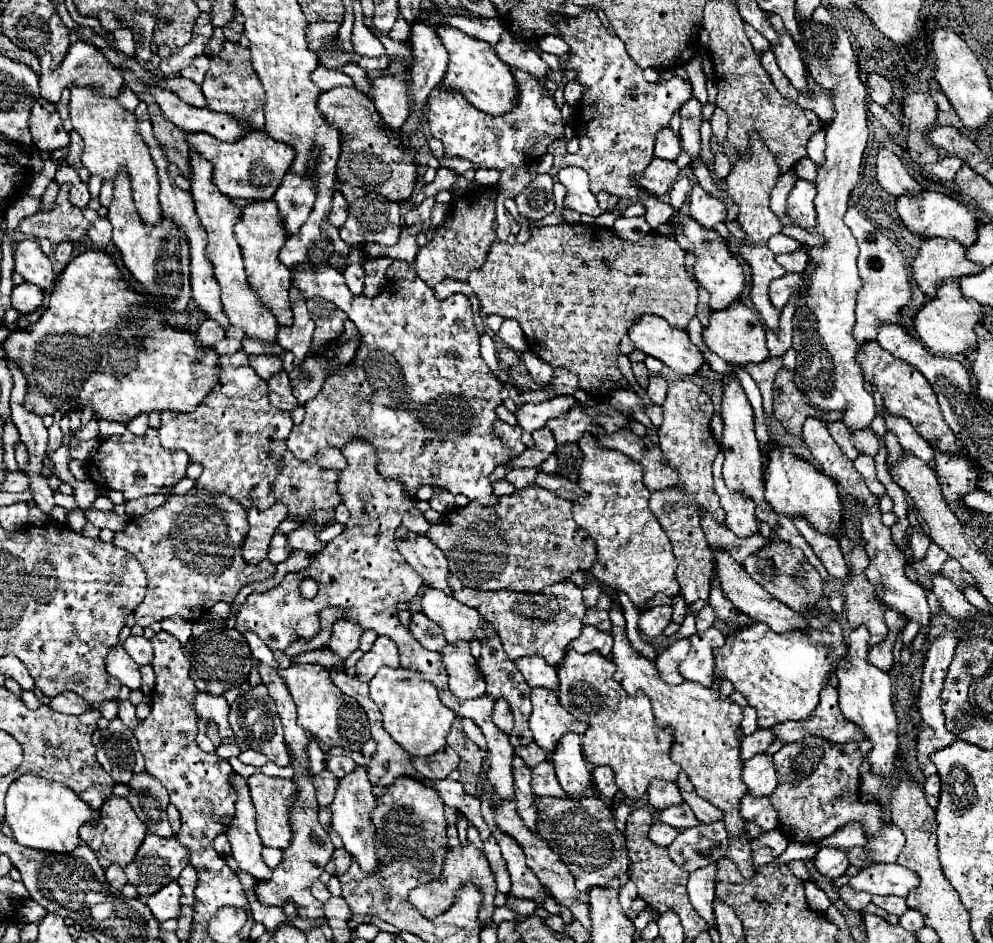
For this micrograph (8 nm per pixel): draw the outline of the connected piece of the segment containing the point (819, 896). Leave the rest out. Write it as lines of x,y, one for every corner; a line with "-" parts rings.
808,881
804,887
806,887
806,897
810,903
810,909
814,909
818,913
826,913
828,905
830,905
830,899
826,897
826,893
814,881

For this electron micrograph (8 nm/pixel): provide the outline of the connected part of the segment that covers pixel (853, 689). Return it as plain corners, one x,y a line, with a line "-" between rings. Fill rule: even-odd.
856,627
848,635
848,659
850,667
838,667
838,693
840,693
840,711
842,715
858,725
864,733
864,737
872,743
872,749
868,751
868,763
870,773
878,775
882,779
894,777
894,759
898,755
898,717
892,707
892,679
886,671
874,667
868,663
868,651
870,651
870,635
866,627

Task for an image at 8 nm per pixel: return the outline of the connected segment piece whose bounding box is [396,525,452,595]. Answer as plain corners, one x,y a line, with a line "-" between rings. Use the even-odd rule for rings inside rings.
400,525
396,533
396,545
410,567
414,567
414,571
424,579
424,583
444,591
446,595
452,595
452,587
446,581
450,573
448,561
426,535
412,533

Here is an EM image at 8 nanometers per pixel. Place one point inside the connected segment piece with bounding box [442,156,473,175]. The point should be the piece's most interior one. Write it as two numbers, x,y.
459,165

